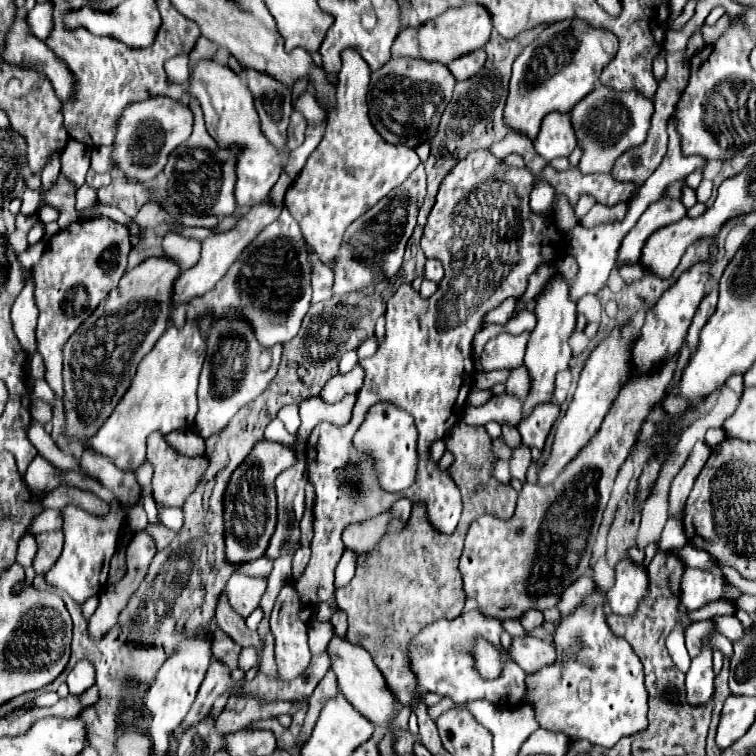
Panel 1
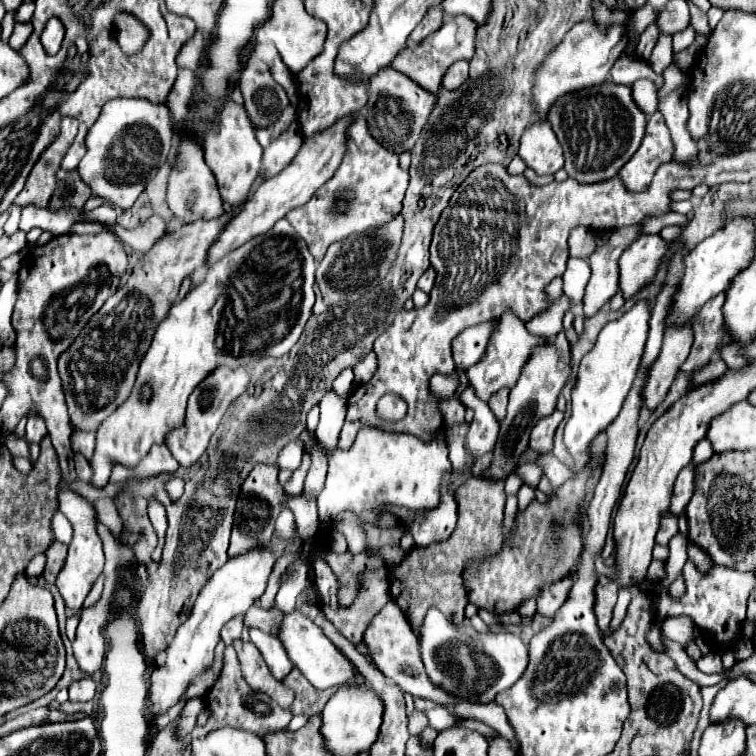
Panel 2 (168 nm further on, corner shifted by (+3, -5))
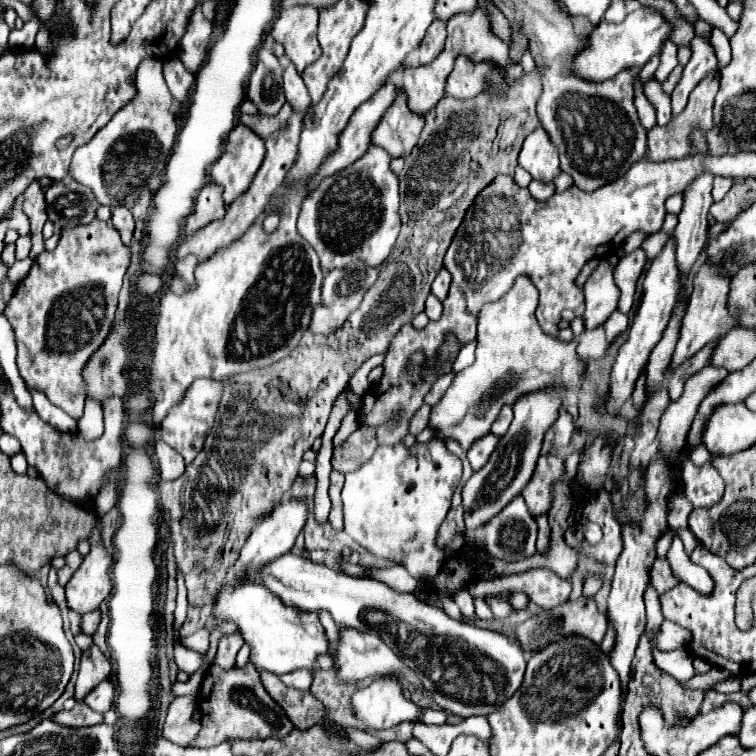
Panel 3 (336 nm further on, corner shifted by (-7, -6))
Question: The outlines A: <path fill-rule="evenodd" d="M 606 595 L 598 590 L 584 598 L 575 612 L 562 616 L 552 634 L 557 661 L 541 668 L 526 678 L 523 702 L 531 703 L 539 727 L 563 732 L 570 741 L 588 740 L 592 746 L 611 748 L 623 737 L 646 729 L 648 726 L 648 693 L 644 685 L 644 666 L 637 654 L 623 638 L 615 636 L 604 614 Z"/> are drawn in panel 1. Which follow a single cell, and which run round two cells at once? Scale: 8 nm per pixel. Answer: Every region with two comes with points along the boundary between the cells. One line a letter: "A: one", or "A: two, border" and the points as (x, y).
A: one

